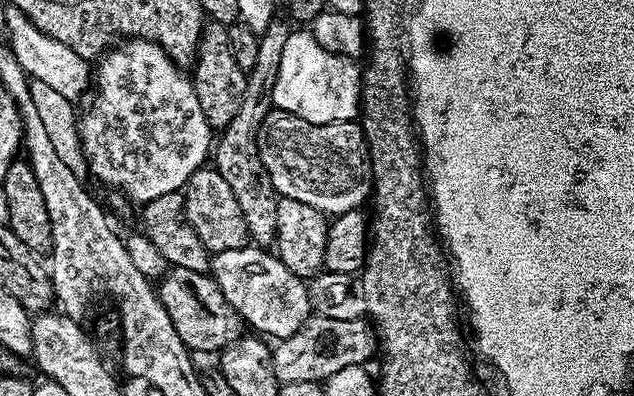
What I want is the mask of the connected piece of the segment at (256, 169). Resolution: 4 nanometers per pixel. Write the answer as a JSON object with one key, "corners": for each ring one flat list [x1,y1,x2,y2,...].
{"corners":[[279,17,272,18,270,25,259,35,257,62,253,64,251,71,246,72,247,84,245,97,241,97,241,109,237,109,237,117,233,117,233,121,229,121,229,125,222,128,220,135,223,136,219,141,217,139,213,147,213,167,225,177,226,184,232,189,237,204,241,207,250,242,266,249,274,244,279,228,277,205,280,196,270,183,270,175,258,155,258,133,262,121,273,110,273,85,277,85,277,73,281,69,281,53,285,53,285,41,289,41,293,30,292,24,287,23,282,23]]}

